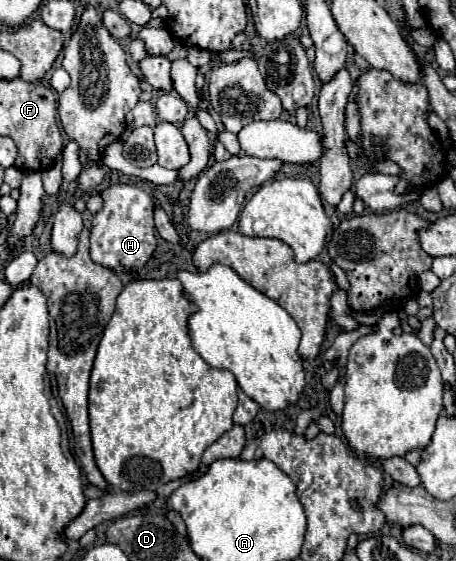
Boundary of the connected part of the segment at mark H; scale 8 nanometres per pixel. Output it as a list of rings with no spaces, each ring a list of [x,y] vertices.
[[[109,185],[101,193],[103,207],[91,221],[91,259],[113,271],[131,271],[145,265],[157,247],[153,227],[153,199],[135,185]]]

